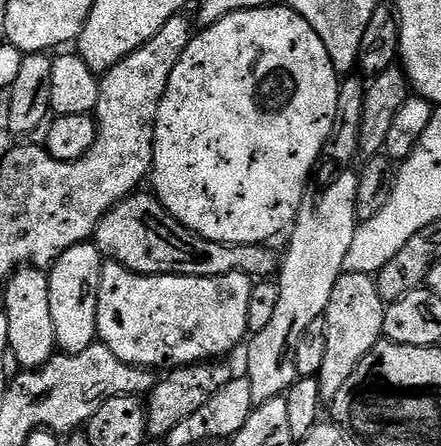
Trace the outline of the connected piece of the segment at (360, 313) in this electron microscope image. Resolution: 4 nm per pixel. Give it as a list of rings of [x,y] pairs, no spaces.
[[[341,273],[334,291],[330,291],[330,303],[324,316],[326,331],[326,355],[322,358],[322,367],[318,374],[320,400],[330,403],[346,379],[354,375],[358,363],[370,355],[372,348],[384,337],[384,311],[386,302],[380,297],[375,276],[366,273]]]

